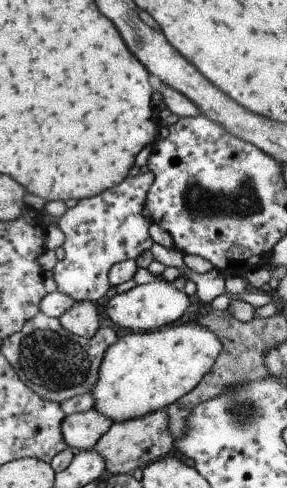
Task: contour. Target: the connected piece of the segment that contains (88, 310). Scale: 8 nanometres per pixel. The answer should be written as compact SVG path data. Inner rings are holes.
M76 301L58 318L59 323L72 334L88 338L98 328L96 307L88 301Z

